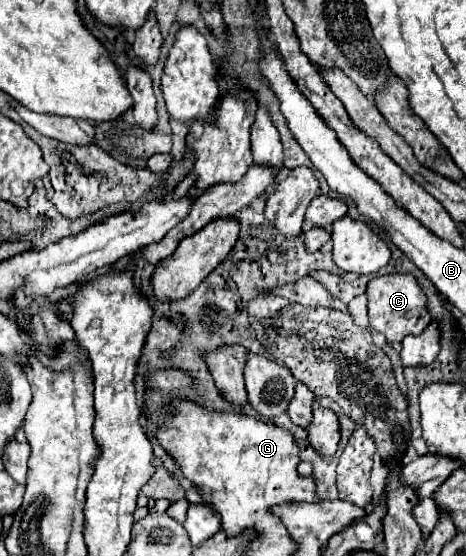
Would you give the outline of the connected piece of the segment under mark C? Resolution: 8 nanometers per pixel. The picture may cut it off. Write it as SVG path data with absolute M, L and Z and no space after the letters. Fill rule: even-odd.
M387 274L379 278L371 278L367 284L367 300L369 300L367 304L369 324L373 330L381 332L389 344L401 342L407 334L419 336L431 320L425 308L425 296L411 274Z

